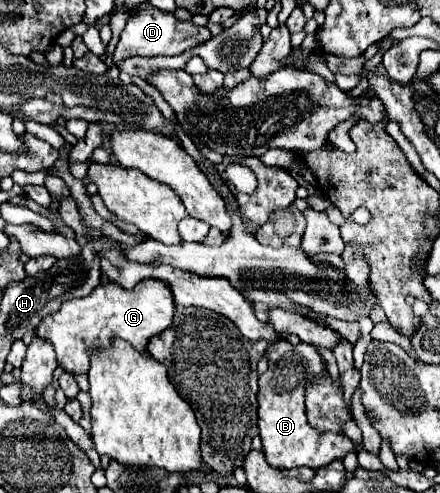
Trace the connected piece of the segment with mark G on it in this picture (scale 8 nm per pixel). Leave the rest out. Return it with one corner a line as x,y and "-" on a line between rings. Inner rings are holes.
144,280
132,290
124,290
118,284
106,282
96,286
84,298
66,300
60,310
42,318
36,326
36,336
48,340
54,346
58,366
70,374
88,374
90,354
98,348
106,348
112,338
122,338
130,342
136,350
146,352
146,342
150,336
164,332
174,318
172,292
164,282

